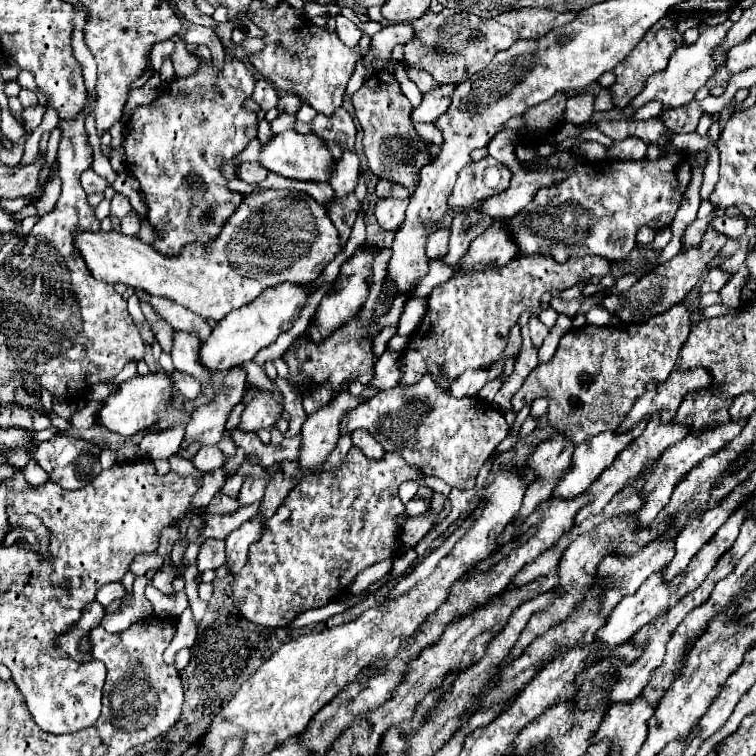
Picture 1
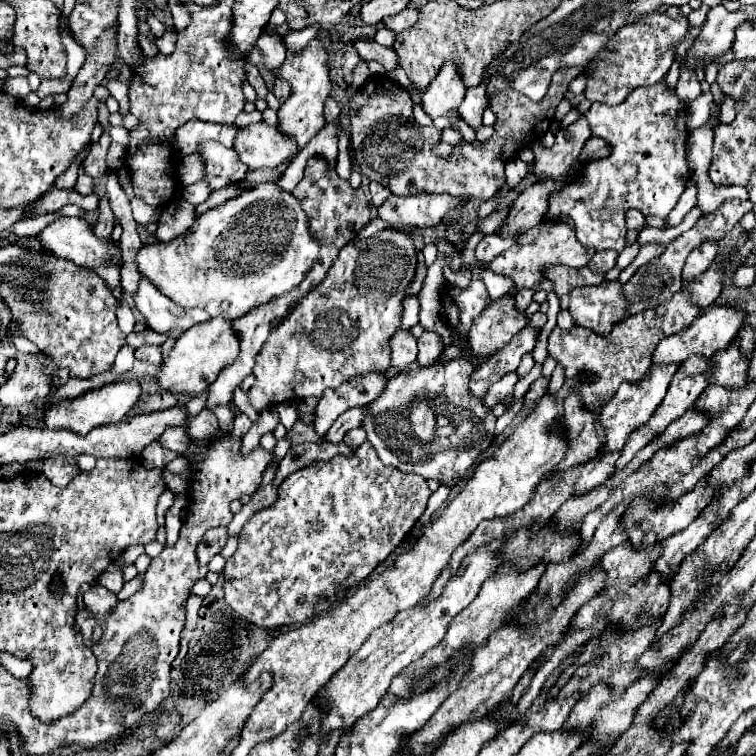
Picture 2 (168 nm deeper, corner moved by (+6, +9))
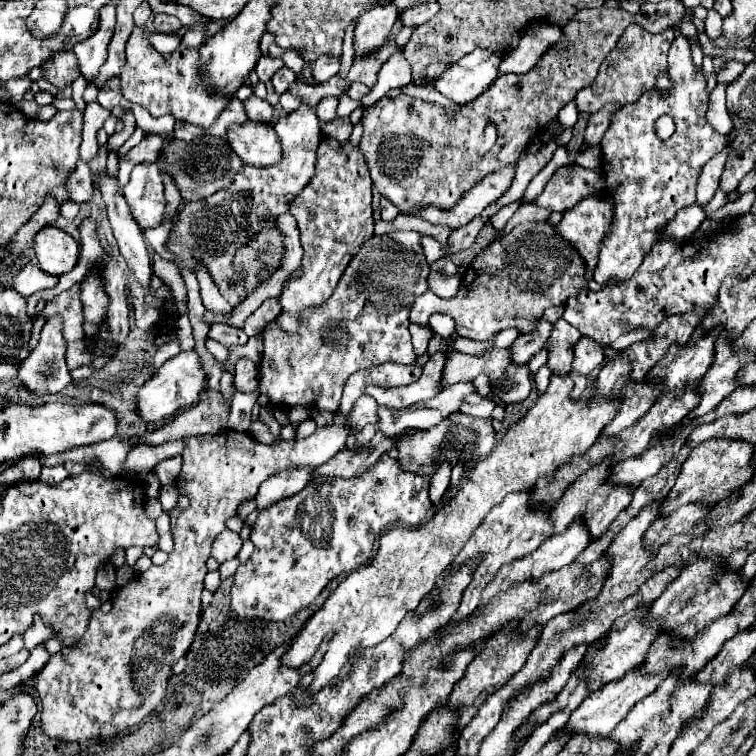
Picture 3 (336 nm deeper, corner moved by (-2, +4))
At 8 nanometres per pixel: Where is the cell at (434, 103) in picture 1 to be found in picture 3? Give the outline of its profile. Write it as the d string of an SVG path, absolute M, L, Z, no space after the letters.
M473 50L447 68L433 86L455 104L473 102L499 78L499 64L503 56L505 52L495 54L489 50Z

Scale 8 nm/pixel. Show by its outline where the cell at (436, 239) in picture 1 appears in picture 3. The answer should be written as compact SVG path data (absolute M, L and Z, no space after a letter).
M591 196L577 202L575 208L563 214L563 220L557 224L561 236L565 236L587 262L587 270L595 270L599 262L599 246L603 238L611 232L613 224L613 198Z

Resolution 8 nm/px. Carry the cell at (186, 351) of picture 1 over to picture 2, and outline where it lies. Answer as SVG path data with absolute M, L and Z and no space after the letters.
M143 277L133 301L147 325L157 333L169 333L173 329L187 331L195 323L209 319L209 315L201 309L181 309L169 297L163 297L163 293L159 293L159 289L155 289L149 281L143 281Z

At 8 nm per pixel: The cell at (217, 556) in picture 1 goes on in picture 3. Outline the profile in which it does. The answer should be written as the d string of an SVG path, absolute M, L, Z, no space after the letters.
M223 530L219 534L219 538L215 538L215 542L213 542L211 556L217 562L227 562L227 560L231 560L231 558L235 558L239 554L241 546L243 546L243 540L241 540L239 534L235 534L231 530Z

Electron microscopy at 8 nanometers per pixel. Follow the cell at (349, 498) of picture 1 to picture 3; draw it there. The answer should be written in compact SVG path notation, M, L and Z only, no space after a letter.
M383 454L359 476L349 480L315 476L299 494L279 500L271 508L263 510L251 532L255 552L237 568L233 576L235 580L231 586L231 606L235 614L241 618L285 620L301 608L309 606L341 572L353 572L371 562L375 554L375 538L379 540L383 530L395 524L419 526L429 516L429 510L433 508L433 502L429 500L429 484L431 476L403 474L395 466L395 458Z

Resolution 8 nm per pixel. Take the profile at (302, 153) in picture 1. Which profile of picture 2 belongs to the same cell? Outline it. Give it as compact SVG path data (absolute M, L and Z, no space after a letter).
M267 123L243 127L235 139L235 149L251 171L275 169L285 161L293 161L299 153L295 137L287 137Z

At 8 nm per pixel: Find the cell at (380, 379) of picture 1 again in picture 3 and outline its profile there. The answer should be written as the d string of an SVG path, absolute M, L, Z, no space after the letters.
M409 324L409 332L411 332L411 342L415 348L415 354L421 356L427 352L427 344L433 338L433 330L431 326L419 326L419 324Z

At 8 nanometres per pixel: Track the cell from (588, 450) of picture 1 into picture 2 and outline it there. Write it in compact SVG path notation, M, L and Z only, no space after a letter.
M657 365L657 367L649 367L647 377L643 377L643 381L637 381L635 385L621 385L615 393L615 397L609 401L609 405L605 405L605 409L599 413L597 423L603 425L605 429L605 443L601 445L601 453L611 453L611 451L621 451L627 437L639 429L639 425L643 425L651 413L657 409L657 405L663 401L665 391L669 387L669 381L675 373L679 365Z

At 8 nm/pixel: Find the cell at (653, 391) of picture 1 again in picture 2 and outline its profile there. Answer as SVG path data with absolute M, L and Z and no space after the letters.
M717 305L713 309L709 309L707 313L699 315L693 325L689 325L685 331L677 333L677 335L671 335L667 339L663 339L657 349L653 351L653 363L655 365L661 365L661 363L681 363L685 361L691 353L695 355L701 355L705 359L711 359L717 351L725 351L733 339L735 339L735 333L739 331L739 325L743 323L743 305Z

